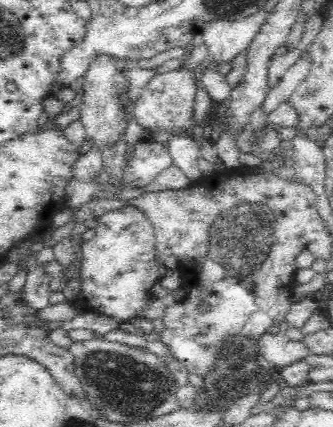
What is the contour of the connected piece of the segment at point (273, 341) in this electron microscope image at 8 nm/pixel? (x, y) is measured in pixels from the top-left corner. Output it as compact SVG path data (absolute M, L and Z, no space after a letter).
M268 331L260 339L260 350L277 370L295 365L298 361L307 361L314 354L304 340L292 341L285 333L271 334Z

